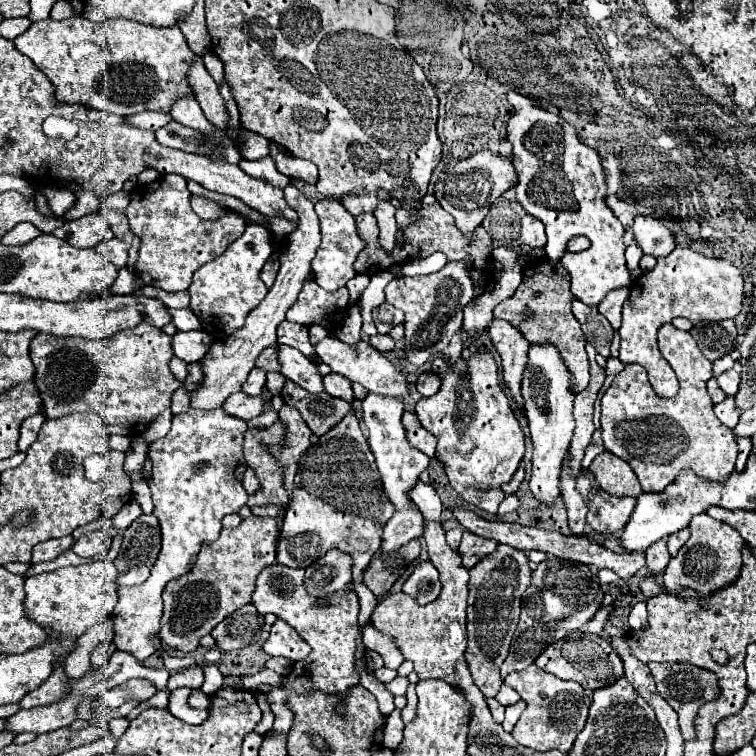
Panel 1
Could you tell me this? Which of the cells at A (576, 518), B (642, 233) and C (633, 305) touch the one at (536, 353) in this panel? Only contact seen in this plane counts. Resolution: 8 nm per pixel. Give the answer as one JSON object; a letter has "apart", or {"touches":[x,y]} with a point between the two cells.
{"A":{"touches":[560,478]},"B":"apart","C":"apart"}

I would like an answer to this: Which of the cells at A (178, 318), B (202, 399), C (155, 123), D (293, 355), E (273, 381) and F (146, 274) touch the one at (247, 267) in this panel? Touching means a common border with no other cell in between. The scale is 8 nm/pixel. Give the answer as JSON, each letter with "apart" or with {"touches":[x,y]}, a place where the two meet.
{"A":{"touches":[195,315]},"B":{"touches":[246,316]},"C":"apart","D":"apart","E":"apart","F":{"touches":[217,256]}}

